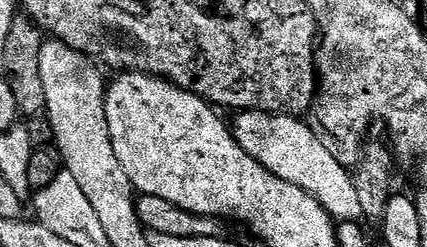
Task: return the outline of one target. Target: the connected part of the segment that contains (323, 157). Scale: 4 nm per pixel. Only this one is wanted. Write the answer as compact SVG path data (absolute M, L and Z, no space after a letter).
M249 110L239 111L235 116L238 117L232 120L232 131L236 142L249 156L256 158L256 162L260 162L264 170L312 194L312 198L316 198L316 202L320 202L320 206L324 206L324 210L328 210L335 221L363 219L360 194L356 194L351 169L332 158L332 153L324 146L324 142L320 142L320 138L316 138L305 119Z

